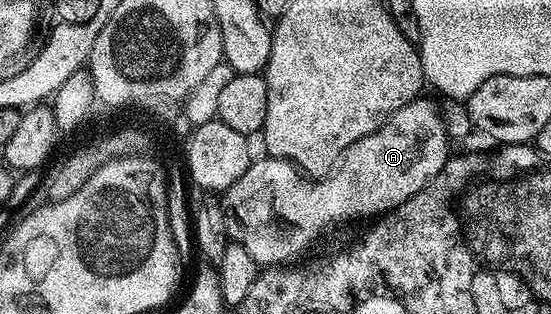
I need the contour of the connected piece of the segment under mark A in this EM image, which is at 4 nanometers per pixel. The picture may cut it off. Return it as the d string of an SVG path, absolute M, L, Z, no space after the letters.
M417 99L411 101L406 107L402 107L396 113L392 114L387 121L384 122L380 128L376 129L370 135L366 135L362 139L358 139L344 152L342 158L342 164L335 171L319 178L313 179L305 175L301 170L297 169L291 161L284 160L283 157L261 157L253 160L251 165L246 170L236 183L227 189L223 194L222 201L226 206L227 212L233 217L236 216L240 220L240 234L238 234L238 240L241 245L246 247L246 251L250 251L250 255L256 260L257 266L260 267L276 267L281 263L291 262L316 236L319 235L323 229L328 229L331 225L336 225L339 221L344 221L347 217L372 217L377 215L383 215L392 212L393 209L397 209L402 203L406 203L406 199L410 199L418 191L422 191L434 180L435 177L441 176L444 171L444 166L448 164L450 160L450 154L448 154L448 141L450 142L450 133L446 128L445 122L436 114L436 109L430 102L424 101L425 99Z

